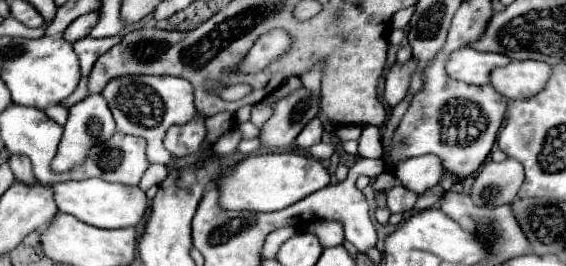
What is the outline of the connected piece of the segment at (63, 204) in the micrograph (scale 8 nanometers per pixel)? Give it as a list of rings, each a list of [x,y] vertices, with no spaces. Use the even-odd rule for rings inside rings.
[[[88,178],[88,180],[70,180],[54,184],[54,200],[58,204],[60,212],[72,214],[84,224],[96,226],[96,228],[128,228],[136,226],[146,210],[146,194],[138,186],[124,186],[124,184],[112,184],[100,178]]]

